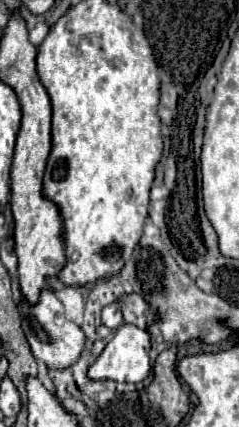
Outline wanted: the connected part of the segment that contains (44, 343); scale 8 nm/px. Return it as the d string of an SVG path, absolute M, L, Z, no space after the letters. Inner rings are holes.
M43 289L41 295L39 295L39 301L35 305L27 303L25 297L19 295L17 309L21 313L23 333L27 337L31 353L37 361L41 361L41 363L45 363L47 367L53 367L53 369L65 369L79 359L79 355L83 351L85 335L83 335L79 325L75 325L73 321L69 321L65 317L63 303L55 297L55 293L51 289Z

